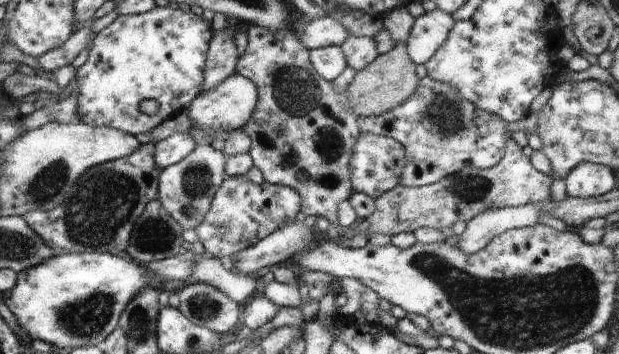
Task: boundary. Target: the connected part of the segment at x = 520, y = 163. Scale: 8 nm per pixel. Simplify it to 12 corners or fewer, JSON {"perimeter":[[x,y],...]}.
{"perimeter":[[513,138],[465,168],[377,198],[366,235],[452,229],[489,208],[551,198]]}

